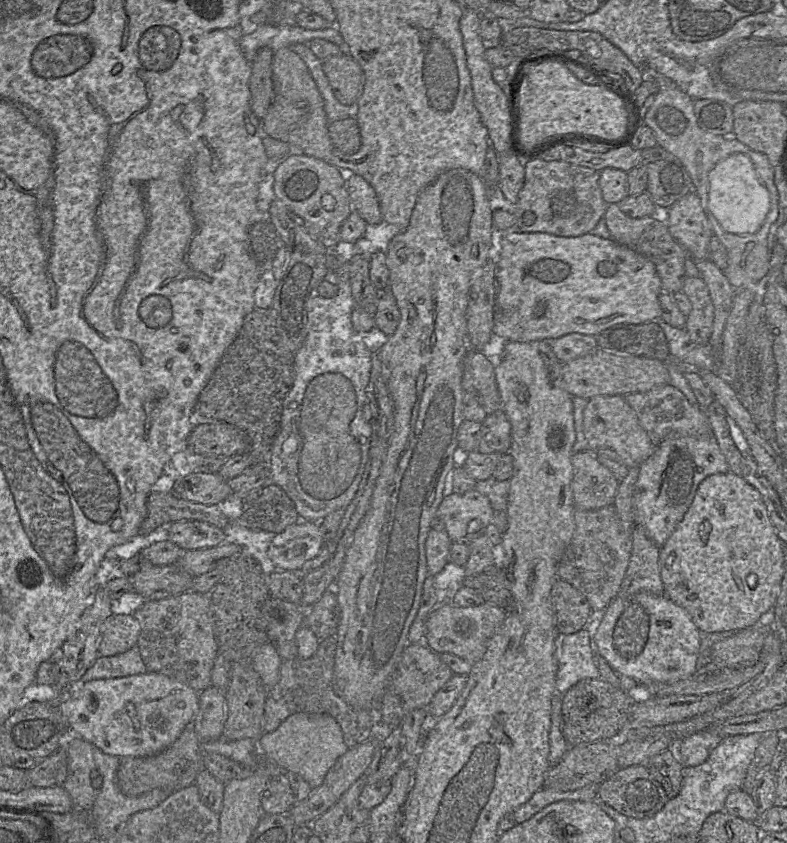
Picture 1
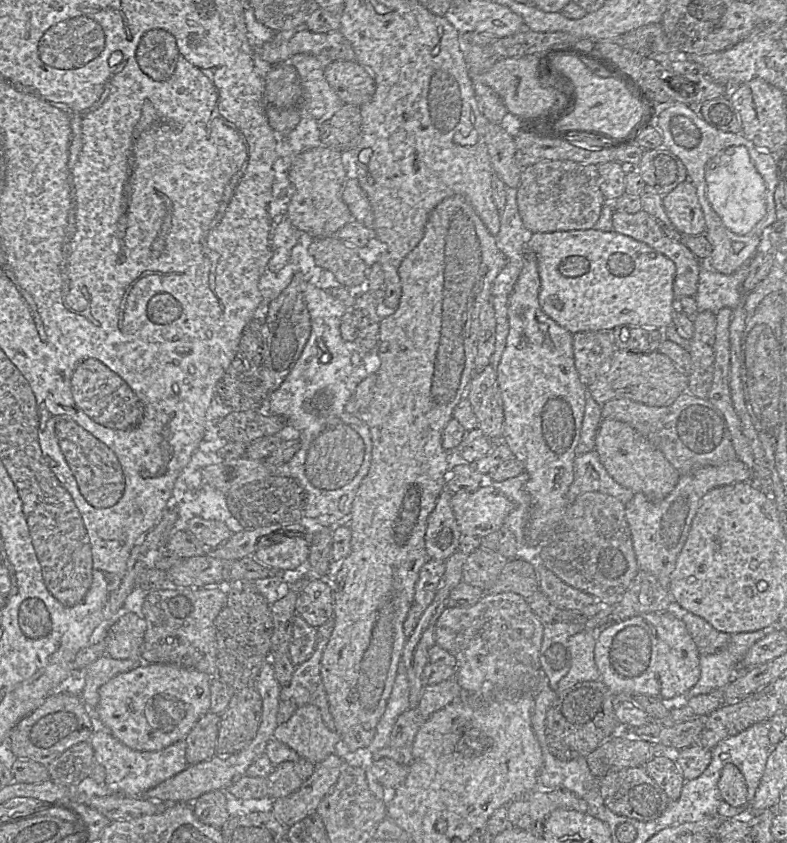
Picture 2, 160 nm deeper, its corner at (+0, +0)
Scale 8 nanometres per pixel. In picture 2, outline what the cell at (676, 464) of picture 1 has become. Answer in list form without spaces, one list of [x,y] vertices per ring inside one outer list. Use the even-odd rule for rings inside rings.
[[[738,459],[681,475],[674,489],[658,502],[649,501],[643,493],[634,493],[625,504],[625,516],[631,531],[638,570],[654,575],[664,587],[669,587],[670,575],[685,544],[701,498],[715,487],[737,482],[752,482],[752,470]]]

